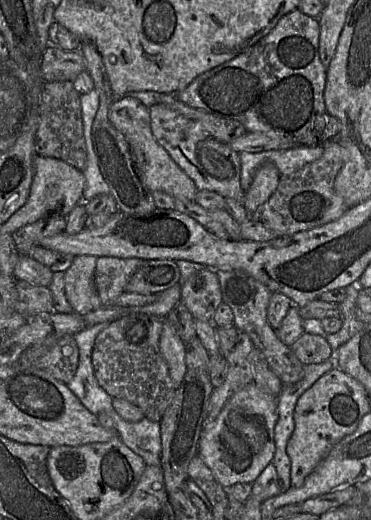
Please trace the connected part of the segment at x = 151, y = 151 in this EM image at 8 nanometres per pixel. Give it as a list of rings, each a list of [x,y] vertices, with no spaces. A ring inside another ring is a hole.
[[[120,97],[112,102],[109,119],[111,124],[125,136],[134,159],[138,178],[148,191],[162,191],[179,199],[195,200],[198,190],[194,182],[154,138],[150,128],[148,107],[136,98]]]

